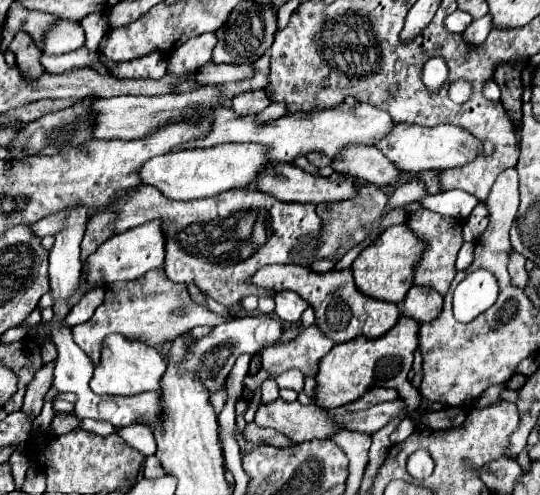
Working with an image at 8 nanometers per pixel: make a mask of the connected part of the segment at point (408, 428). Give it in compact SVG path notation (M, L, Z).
M406 417L406 419L396 427L396 431L390 435L390 441L392 441L392 443L402 443L404 439L408 439L408 437L414 433L414 429L416 429L416 425L412 423L410 417Z

